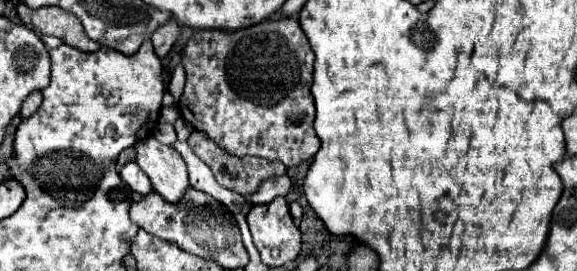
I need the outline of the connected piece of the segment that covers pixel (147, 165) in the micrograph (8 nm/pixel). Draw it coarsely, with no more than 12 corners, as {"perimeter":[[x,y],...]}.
{"perimeter":[[139,141],[135,161],[167,203],[189,189],[173,147]]}

